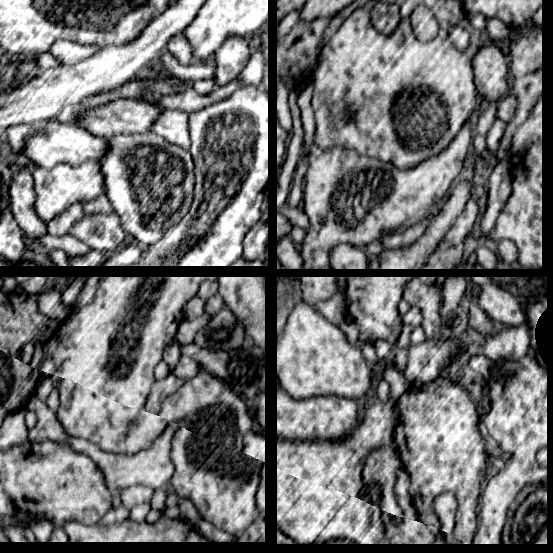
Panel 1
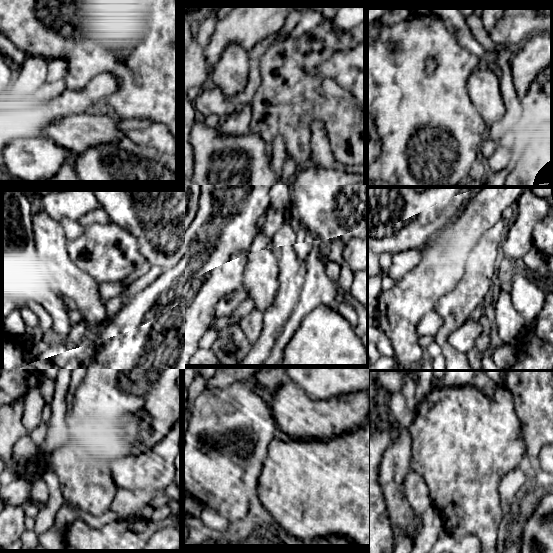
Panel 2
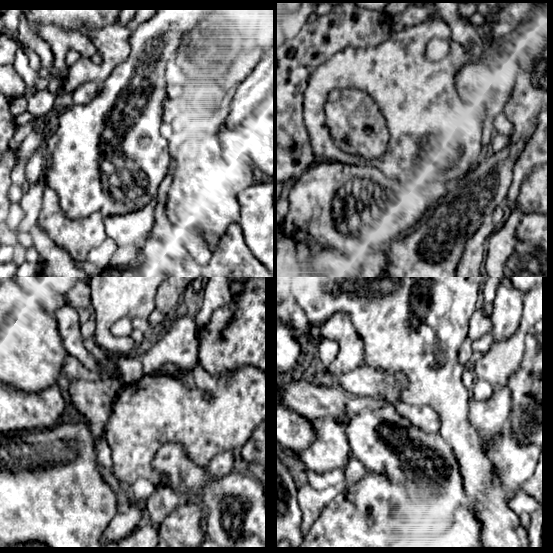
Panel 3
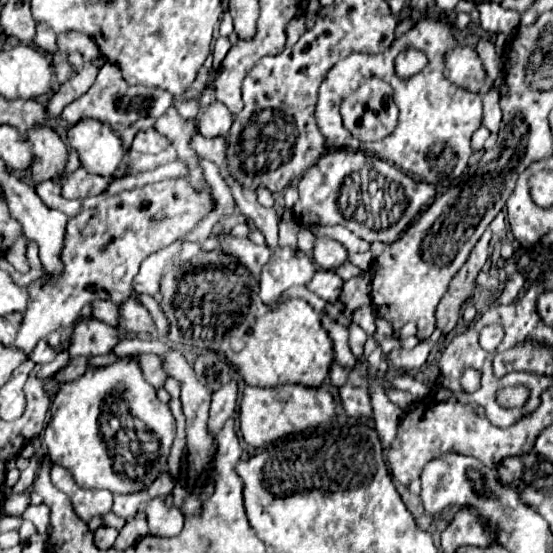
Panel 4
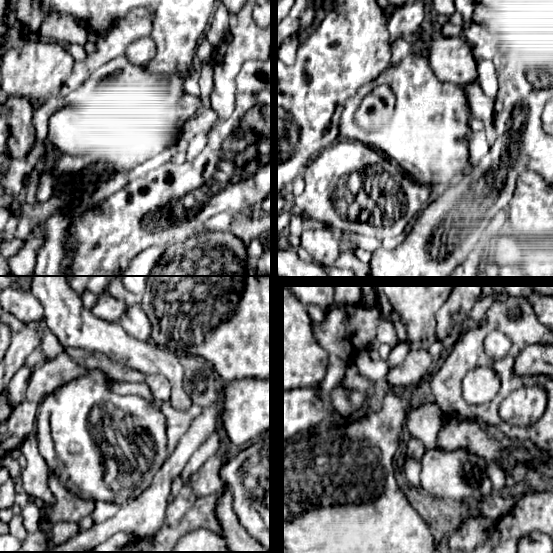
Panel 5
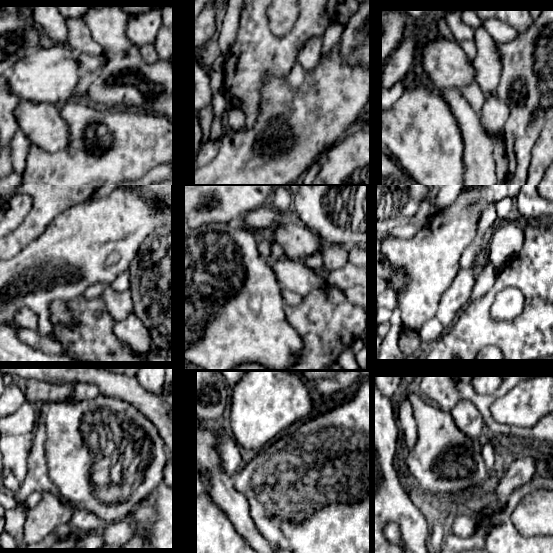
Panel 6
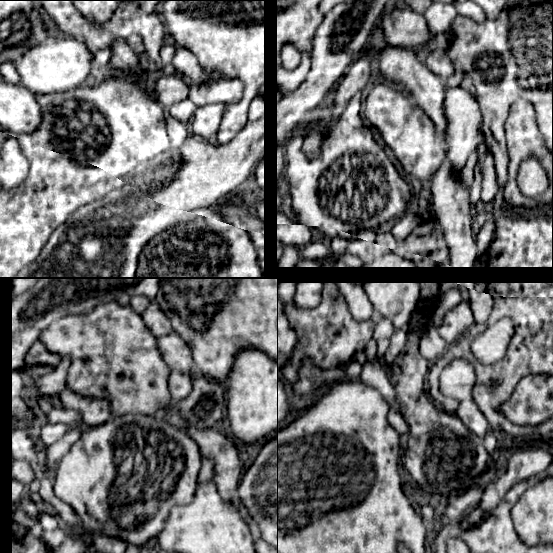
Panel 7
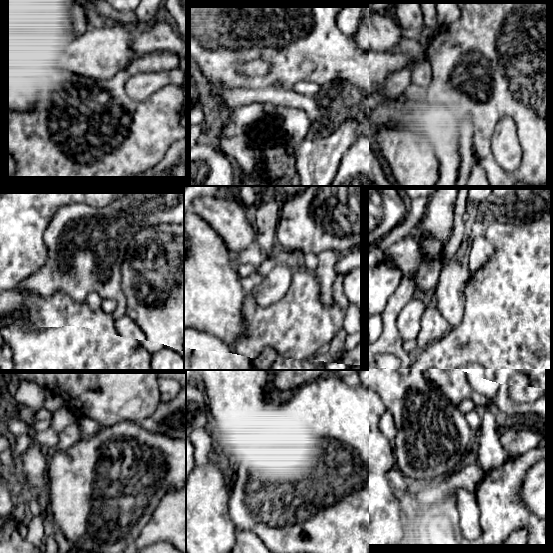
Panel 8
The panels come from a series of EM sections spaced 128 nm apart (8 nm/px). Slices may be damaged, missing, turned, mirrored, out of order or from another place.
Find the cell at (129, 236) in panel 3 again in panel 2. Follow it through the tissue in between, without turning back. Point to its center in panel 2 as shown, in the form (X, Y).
(155, 470)

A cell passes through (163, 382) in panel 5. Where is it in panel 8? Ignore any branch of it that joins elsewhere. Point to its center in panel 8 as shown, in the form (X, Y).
(169, 391)

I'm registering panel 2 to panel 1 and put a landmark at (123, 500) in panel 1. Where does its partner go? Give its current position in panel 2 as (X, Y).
(126, 498)

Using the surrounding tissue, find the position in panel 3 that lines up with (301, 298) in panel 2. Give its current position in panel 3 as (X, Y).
(5, 306)

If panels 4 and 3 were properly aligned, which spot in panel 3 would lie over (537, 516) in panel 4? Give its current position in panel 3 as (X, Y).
(253, 505)

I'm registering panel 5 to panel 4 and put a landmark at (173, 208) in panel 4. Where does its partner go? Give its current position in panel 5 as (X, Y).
(166, 206)

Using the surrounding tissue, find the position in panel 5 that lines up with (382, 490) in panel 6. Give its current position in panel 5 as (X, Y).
(383, 492)

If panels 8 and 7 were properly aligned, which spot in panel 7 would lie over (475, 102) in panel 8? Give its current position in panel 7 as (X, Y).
(482, 88)

